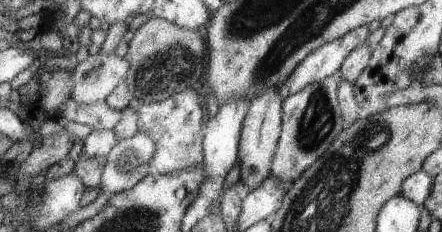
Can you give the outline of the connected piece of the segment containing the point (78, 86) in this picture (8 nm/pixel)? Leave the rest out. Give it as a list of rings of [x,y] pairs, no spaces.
[[[99,54],[88,56],[83,62],[73,69],[73,93],[72,98],[81,105],[93,105],[98,101],[106,100],[117,86],[126,81],[131,69],[131,63],[119,55]]]

